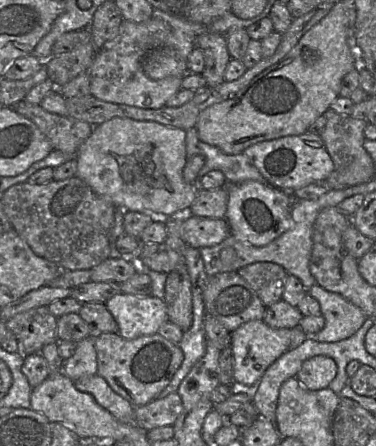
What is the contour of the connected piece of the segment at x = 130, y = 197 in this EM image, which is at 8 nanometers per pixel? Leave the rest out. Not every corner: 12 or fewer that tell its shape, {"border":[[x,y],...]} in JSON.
{"border":[[93,125],[76,175],[118,209],[189,214],[186,130]]}

